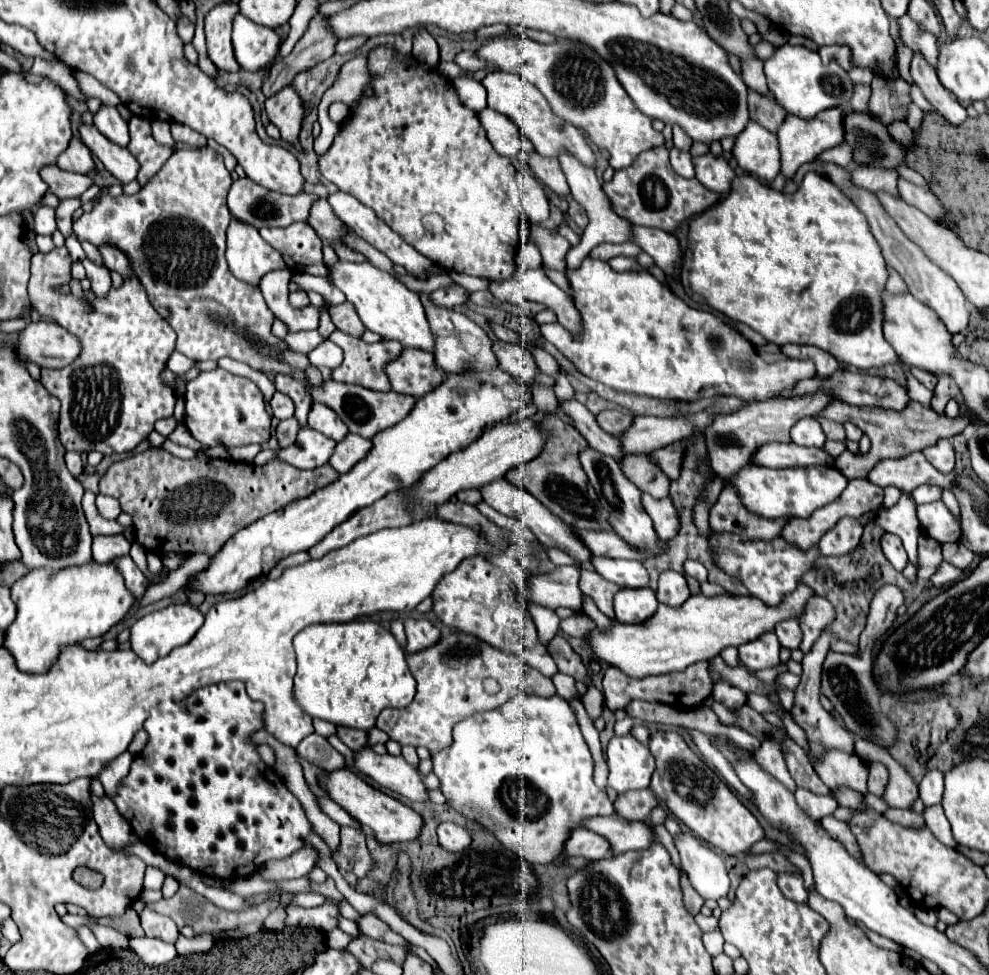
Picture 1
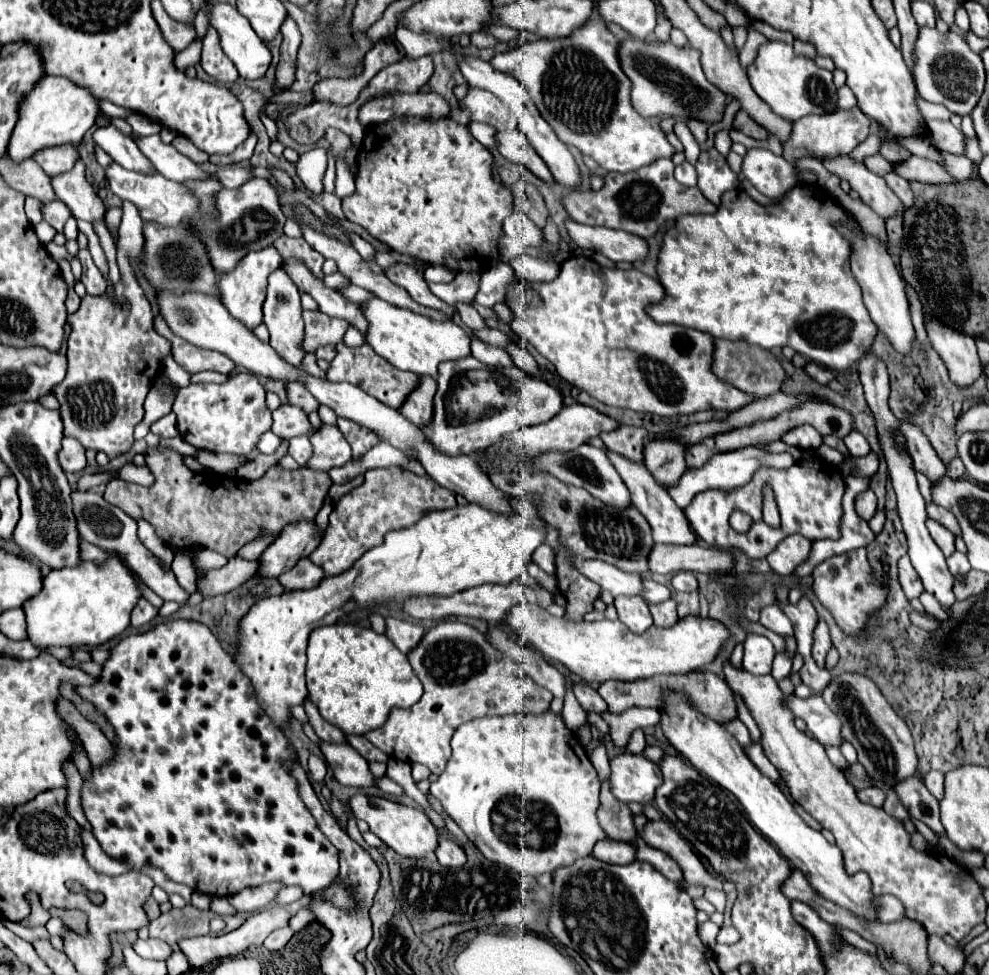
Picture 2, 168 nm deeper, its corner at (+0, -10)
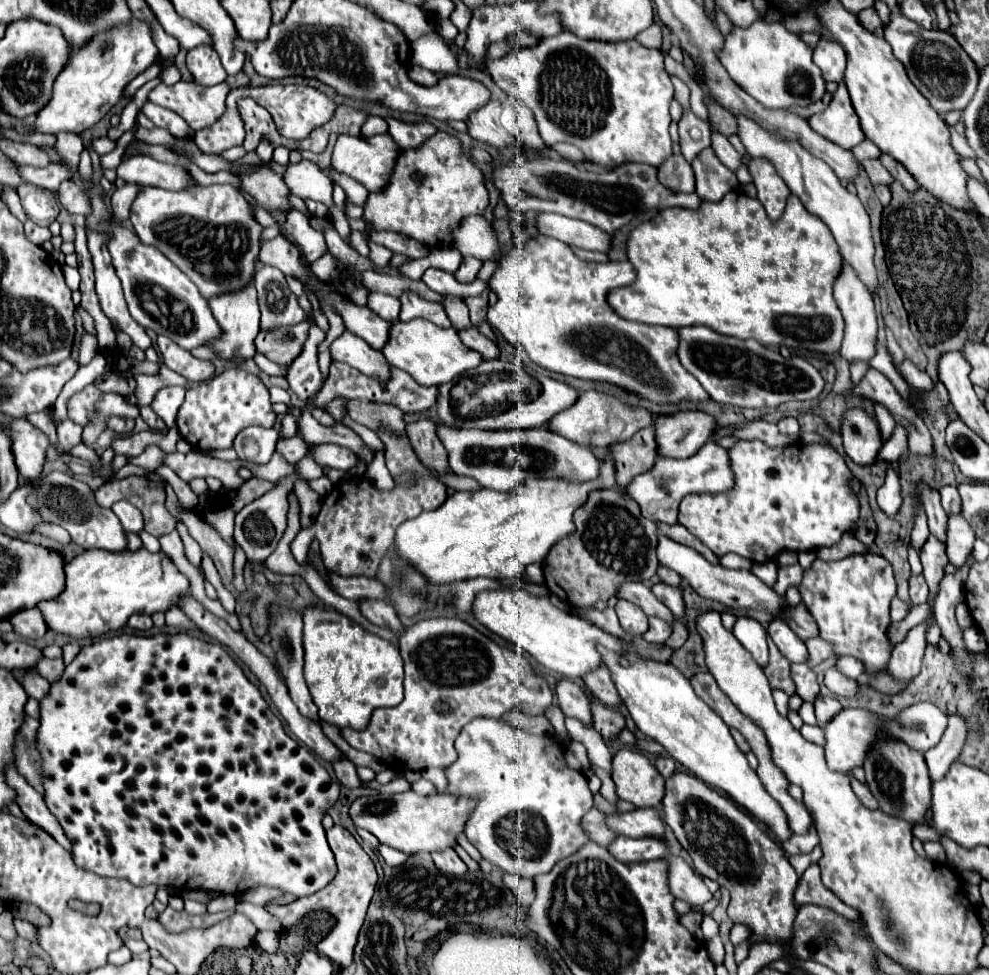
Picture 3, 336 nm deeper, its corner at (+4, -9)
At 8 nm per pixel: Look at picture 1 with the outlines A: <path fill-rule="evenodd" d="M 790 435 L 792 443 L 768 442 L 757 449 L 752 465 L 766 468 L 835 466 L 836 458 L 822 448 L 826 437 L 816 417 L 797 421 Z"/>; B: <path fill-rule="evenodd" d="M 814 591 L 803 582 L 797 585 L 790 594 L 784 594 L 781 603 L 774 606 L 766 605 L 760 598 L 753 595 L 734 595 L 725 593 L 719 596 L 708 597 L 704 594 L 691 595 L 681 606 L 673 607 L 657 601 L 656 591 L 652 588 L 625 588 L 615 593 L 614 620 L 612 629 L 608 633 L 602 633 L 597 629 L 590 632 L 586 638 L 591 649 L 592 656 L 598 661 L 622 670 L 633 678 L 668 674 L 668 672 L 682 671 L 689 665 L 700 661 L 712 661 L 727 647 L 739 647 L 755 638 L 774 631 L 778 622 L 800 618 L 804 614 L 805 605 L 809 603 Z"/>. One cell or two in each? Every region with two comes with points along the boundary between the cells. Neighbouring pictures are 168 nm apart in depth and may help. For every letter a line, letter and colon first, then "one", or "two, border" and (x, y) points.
A: two, border (792, 443), (807, 446), (821, 447)
B: two, border (659, 603), (657, 609), (644, 621), (637, 623), (615, 621)

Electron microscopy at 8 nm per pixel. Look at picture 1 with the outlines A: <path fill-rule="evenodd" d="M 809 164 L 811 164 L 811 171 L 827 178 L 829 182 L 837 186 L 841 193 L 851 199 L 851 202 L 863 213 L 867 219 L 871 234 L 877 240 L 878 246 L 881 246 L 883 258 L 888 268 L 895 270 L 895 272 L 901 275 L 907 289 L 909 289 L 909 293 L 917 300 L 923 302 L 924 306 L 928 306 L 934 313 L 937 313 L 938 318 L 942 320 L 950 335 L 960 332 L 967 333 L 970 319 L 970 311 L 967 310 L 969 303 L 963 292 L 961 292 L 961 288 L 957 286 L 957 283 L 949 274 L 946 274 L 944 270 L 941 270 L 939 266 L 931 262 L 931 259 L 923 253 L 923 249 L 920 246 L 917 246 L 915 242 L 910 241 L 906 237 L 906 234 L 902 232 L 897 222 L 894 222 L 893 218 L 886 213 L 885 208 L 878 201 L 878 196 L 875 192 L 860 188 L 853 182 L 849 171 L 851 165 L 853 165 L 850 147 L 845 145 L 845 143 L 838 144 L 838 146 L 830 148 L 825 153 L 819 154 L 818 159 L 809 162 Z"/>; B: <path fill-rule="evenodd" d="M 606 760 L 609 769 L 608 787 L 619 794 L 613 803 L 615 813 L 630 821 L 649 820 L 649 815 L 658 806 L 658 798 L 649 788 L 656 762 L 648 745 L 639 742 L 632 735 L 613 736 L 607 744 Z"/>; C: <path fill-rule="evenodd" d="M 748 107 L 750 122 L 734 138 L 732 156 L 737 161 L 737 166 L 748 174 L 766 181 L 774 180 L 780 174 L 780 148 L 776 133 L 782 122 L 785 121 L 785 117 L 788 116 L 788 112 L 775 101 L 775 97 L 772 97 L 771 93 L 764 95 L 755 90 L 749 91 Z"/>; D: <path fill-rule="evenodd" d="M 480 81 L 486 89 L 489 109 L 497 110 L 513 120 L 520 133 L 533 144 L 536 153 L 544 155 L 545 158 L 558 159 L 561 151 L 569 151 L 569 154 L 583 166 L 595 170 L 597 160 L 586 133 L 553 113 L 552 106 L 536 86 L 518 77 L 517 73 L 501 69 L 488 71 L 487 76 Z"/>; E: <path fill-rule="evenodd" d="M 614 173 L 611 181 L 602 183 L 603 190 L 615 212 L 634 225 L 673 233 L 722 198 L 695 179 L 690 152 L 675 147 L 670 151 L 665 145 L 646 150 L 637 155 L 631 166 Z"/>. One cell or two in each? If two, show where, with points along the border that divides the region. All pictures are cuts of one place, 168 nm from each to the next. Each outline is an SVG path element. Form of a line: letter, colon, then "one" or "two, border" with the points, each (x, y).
A: two, border (817, 159), (836, 163), (848, 170)
B: two, border (648, 788), (633, 789), (619, 795)
C: two, border (750, 121), (754, 120), (775, 134)
D: one
E: two, border (670, 151), (670, 166), (683, 177), (694, 177)

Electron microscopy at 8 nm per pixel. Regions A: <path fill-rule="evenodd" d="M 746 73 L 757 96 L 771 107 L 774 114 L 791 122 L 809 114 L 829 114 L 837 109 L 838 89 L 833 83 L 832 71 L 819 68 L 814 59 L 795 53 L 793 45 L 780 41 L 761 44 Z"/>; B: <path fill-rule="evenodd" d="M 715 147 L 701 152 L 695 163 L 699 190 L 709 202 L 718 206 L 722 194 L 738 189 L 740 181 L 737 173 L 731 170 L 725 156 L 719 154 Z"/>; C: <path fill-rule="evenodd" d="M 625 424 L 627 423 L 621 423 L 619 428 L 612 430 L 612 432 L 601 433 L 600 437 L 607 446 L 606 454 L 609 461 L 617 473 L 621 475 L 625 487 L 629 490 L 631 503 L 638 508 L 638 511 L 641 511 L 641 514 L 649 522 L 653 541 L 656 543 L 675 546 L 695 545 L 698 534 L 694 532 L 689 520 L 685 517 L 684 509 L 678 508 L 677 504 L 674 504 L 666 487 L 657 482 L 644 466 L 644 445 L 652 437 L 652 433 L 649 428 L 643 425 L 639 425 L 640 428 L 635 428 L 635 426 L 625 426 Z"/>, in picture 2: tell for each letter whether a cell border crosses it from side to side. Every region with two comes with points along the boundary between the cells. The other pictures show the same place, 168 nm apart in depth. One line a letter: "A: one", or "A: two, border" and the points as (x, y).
A: one
B: one
C: two, border (608, 451), (615, 451), (630, 461), (643, 463)

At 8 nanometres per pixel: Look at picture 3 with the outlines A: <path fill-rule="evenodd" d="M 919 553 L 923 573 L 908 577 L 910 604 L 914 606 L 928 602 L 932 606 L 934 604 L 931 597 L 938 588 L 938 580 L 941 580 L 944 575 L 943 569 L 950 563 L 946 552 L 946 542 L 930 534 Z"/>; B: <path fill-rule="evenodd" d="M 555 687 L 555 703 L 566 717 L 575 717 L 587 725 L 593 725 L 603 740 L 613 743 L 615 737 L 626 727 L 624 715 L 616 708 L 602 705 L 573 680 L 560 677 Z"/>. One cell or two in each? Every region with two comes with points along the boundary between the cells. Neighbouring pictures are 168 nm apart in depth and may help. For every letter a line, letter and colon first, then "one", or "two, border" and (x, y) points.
A: two, border (923, 574), (928, 588), (928, 601)
B: two, border (592, 698), (589, 701), (592, 724)

